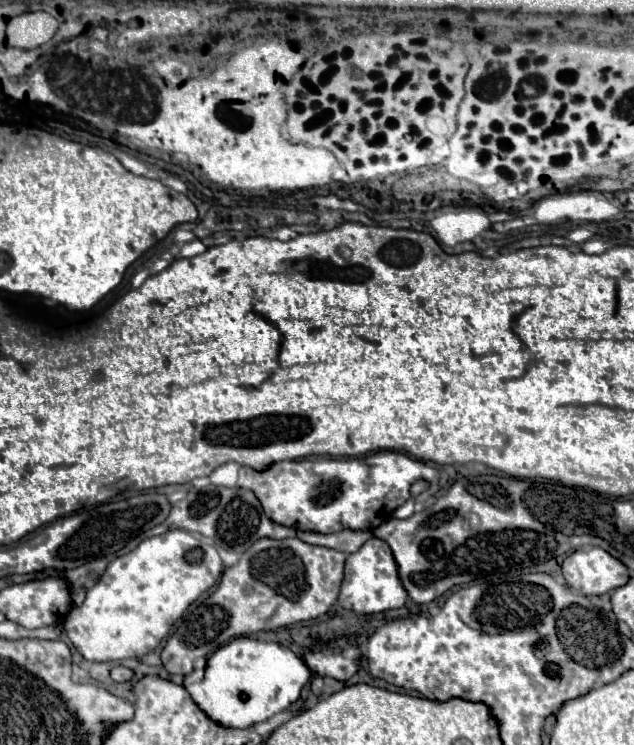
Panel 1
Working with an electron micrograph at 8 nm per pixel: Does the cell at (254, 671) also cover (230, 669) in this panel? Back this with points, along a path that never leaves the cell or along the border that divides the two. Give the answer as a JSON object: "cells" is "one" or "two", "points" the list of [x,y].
{"cells":"one","points":[[233,671]]}

